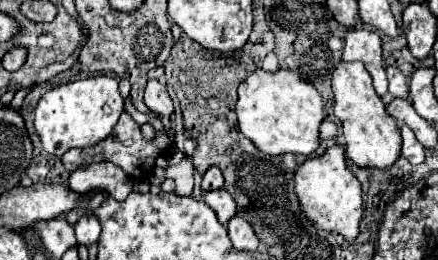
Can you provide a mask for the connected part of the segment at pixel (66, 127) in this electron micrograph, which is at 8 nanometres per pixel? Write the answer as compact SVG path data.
M95 75L89 79L71 81L47 91L35 107L35 129L47 153L61 157L65 151L79 147L93 147L109 137L123 113L123 97L117 89L117 81L107 75Z

